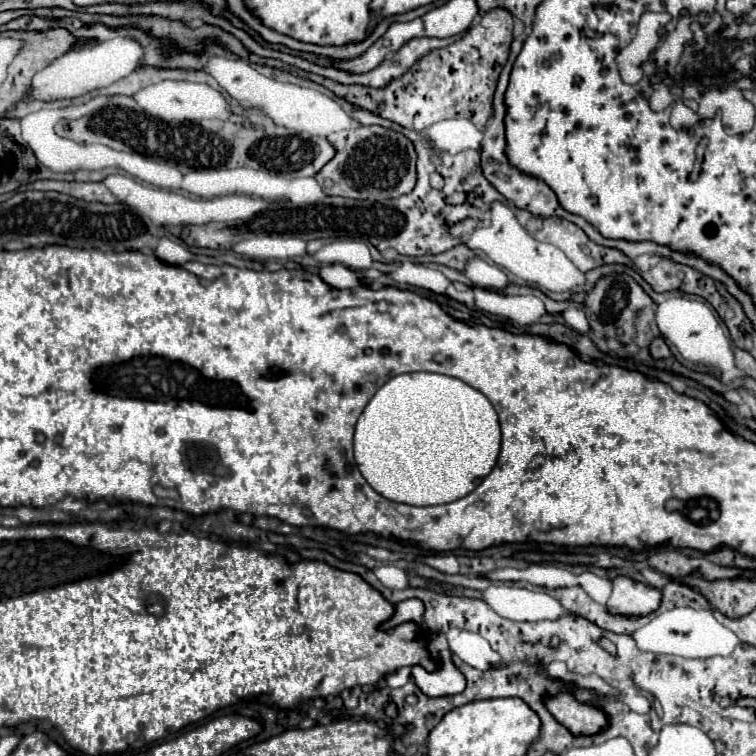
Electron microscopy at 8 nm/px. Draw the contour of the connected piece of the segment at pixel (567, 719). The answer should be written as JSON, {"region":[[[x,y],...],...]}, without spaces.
{"region":[[[560,692],[558,696],[546,698],[546,708],[572,734],[596,734],[606,728],[604,712],[578,702],[572,692]]]}

